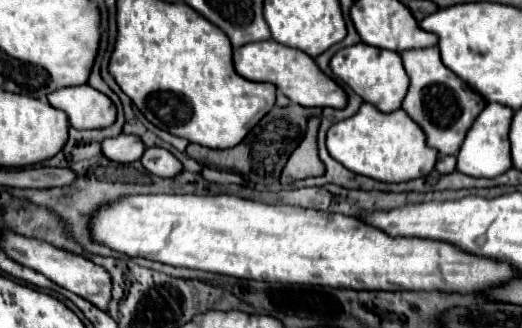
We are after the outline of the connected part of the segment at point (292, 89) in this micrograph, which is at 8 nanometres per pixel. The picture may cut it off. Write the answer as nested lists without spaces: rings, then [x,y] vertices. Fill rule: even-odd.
[[[264,40],[264,42],[250,42],[234,50],[234,68],[240,76],[252,82],[270,82],[282,92],[290,102],[296,102],[300,106],[330,106],[330,108],[344,108],[346,106],[346,94],[344,90],[330,80],[326,74],[320,72],[316,62],[296,50],[296,48],[286,48],[284,44],[278,44],[274,40]]]

